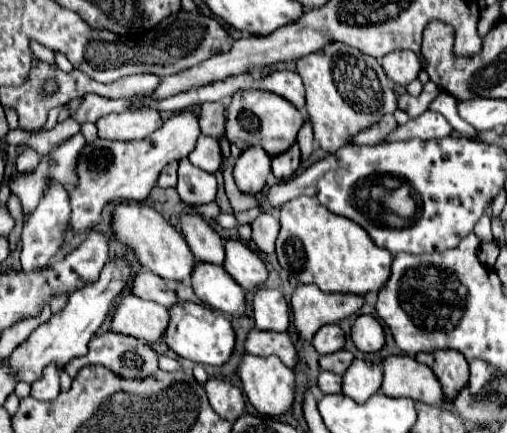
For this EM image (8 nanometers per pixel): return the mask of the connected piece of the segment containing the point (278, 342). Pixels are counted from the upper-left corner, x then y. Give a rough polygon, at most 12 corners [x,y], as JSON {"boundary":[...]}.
{"boundary":[[288,332],[248,334],[246,352],[278,356],[296,368],[298,350]]}

